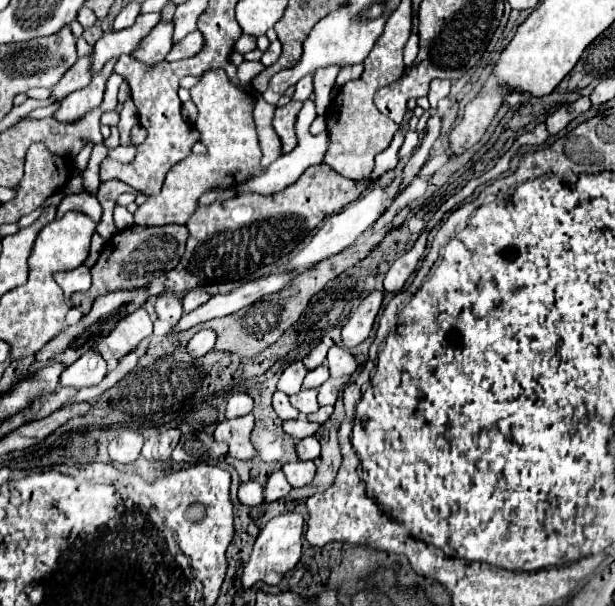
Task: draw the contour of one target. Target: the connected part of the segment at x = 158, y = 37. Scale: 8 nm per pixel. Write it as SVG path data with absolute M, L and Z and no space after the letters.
M173 21L157 23L153 31L141 41L139 49L133 53L135 59L145 61L147 65L155 65L165 59L165 55L173 47Z

